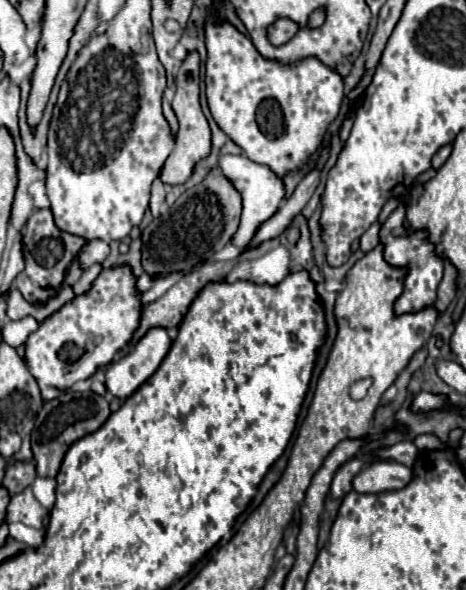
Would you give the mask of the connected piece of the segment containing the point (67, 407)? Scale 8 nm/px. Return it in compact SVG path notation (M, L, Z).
M71 392L65 394L63 398L45 402L35 418L35 430L31 434L31 448L37 464L37 474L55 478L59 474L63 456L69 450L69 446L79 438L95 432L99 426L103 426L103 422L109 416L111 416L109 402L93 392Z

